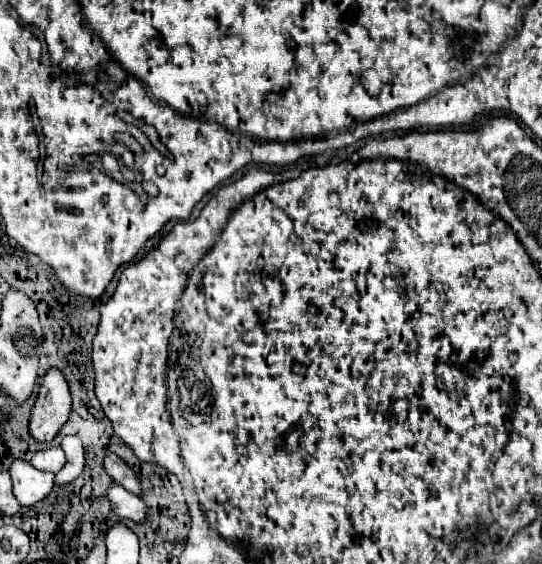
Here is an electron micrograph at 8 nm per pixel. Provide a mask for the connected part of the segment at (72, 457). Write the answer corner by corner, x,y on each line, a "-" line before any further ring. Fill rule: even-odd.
63,437
61,443
65,455
67,455
67,463
65,467
55,475
55,483
57,485
65,485
71,483
73,479
77,479
85,467
85,449
81,445
79,437

